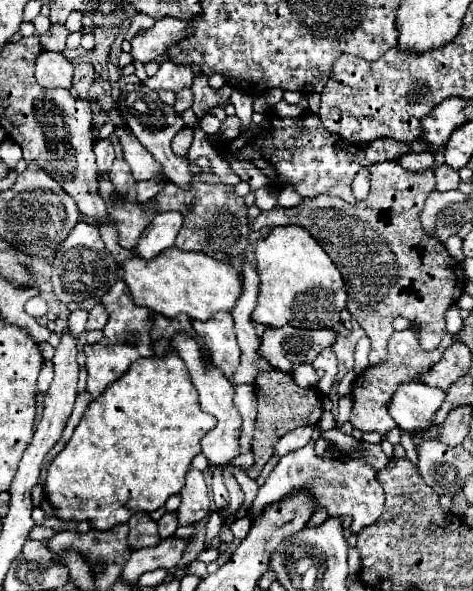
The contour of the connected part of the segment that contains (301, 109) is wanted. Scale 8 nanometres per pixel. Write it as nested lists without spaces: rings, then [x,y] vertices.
[[[303,97],[303,99],[297,105],[291,105],[286,101],[281,100],[281,103],[277,103],[277,105],[273,107],[273,111],[275,111],[279,117],[295,118],[301,115],[301,113],[304,113],[307,110],[307,107],[307,99],[306,97]]]

